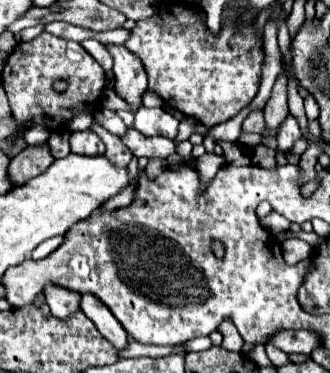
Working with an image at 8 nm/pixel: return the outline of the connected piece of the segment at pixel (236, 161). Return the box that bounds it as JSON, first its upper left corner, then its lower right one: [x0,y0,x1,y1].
[217,141,251,165]

